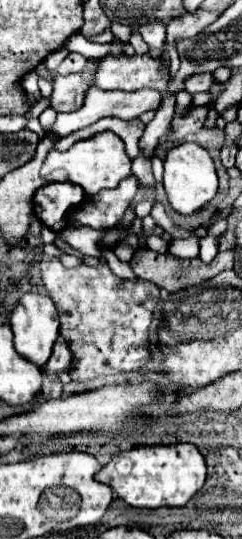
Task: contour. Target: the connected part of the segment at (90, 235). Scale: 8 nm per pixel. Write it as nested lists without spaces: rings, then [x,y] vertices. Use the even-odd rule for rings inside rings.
[[[82,226],[82,228],[64,228],[64,232],[58,232],[58,236],[64,242],[68,242],[76,252],[96,257],[100,262],[106,262],[104,258],[101,258],[99,249],[96,249],[96,244],[100,242],[102,234],[104,234],[104,230],[92,230],[88,226]]]

